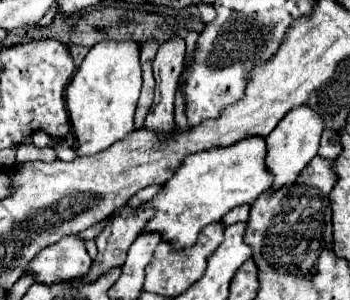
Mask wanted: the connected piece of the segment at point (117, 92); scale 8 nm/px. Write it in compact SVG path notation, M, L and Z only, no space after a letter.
M102 40L90 48L66 88L70 124L78 140L78 156L94 156L134 132L134 110L142 88L140 44L134 40Z

